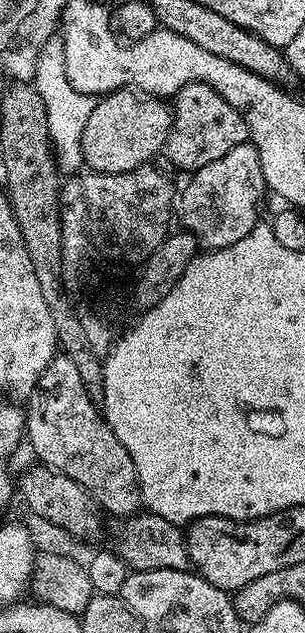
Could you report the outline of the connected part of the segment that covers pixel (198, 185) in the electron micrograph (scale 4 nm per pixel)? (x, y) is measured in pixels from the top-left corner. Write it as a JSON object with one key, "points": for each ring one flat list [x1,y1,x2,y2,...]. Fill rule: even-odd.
{"points":[[256,145,231,147,223,159,207,163,207,167,196,170,190,177,193,178,186,183,185,190,179,193,180,228,193,234,202,250,231,247,231,243,239,243,239,239,257,226,257,204,267,190]]}

